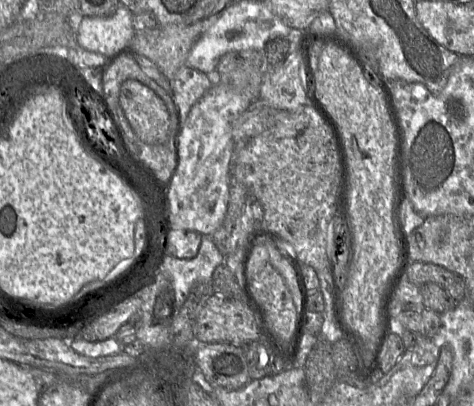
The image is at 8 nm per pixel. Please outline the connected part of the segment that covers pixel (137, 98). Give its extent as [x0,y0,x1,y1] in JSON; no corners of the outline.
[119,79,175,144]

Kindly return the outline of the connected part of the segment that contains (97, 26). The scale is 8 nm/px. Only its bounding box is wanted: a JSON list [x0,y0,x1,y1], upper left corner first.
[77,5,135,57]

